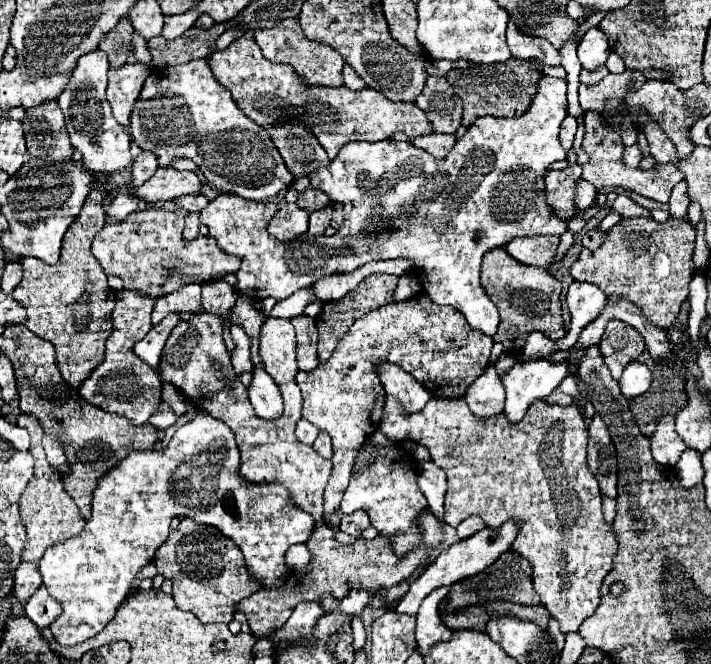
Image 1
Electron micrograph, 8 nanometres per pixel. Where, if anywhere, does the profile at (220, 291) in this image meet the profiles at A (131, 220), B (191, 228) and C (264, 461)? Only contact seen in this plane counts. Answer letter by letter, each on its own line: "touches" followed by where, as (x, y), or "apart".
A: touches (212, 280)
B: apart
C: touches (213, 313)

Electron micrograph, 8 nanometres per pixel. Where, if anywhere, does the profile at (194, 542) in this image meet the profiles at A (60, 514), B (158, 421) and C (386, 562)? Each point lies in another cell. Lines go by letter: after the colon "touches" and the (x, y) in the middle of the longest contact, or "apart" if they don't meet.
A: apart
B: apart
C: touches (245, 598)

